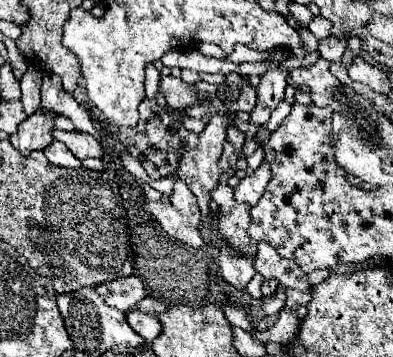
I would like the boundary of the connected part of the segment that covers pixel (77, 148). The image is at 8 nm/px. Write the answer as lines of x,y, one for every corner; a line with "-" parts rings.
56,129
54,131
54,139
62,141
80,161
86,159
86,157
100,159
104,155
102,145
92,135
88,135
88,133
66,133
66,131

